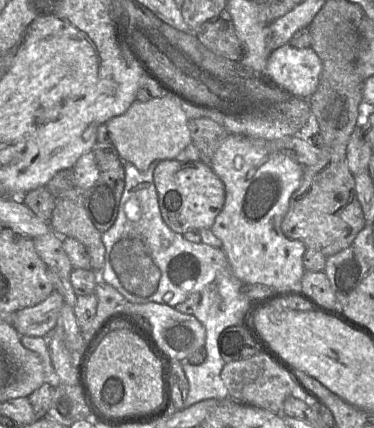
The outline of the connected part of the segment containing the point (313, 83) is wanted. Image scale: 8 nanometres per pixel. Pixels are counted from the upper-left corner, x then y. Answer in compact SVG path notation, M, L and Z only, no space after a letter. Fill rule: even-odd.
M286 44L271 52L264 75L293 97L309 99L318 87L321 71L321 60L313 48L298 49Z

